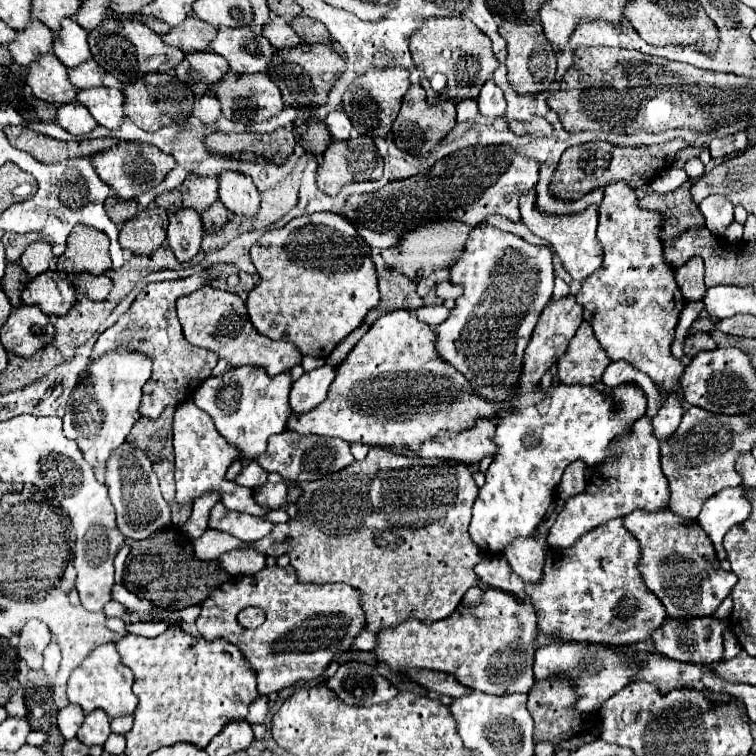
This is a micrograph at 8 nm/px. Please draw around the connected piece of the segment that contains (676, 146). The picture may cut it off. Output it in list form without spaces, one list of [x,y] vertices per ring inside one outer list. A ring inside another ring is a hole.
[[[673,140],[657,146],[641,146],[641,148],[613,146],[609,142],[589,142],[581,146],[571,146],[563,152],[563,158],[551,178],[549,188],[551,188],[551,194],[559,194],[563,202],[579,200],[587,192],[609,186],[611,182],[627,182],[627,186],[639,188],[651,182],[655,176],[659,176],[673,162],[675,152],[685,146],[689,146],[689,142],[683,142],[683,140]]]

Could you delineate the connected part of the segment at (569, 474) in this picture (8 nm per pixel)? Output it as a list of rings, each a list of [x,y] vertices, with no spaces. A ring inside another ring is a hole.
[[[575,460],[567,466],[567,470],[563,472],[561,484],[557,486],[557,492],[559,492],[561,500],[567,500],[567,498],[571,498],[579,492],[584,492],[587,486],[585,470],[587,470],[587,464],[583,460]]]

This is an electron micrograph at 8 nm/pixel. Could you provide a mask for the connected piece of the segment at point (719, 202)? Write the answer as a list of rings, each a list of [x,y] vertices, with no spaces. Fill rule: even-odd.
[[[709,196],[699,204],[699,210],[705,216],[705,228],[715,236],[723,236],[733,222],[733,204],[725,196]]]

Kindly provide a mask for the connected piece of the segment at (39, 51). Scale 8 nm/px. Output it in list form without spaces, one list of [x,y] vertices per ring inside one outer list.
[[[31,20],[31,24],[17,34],[17,38],[9,44],[13,60],[17,60],[19,66],[29,66],[35,62],[35,58],[49,54],[53,46],[53,32],[43,26],[39,20]]]

